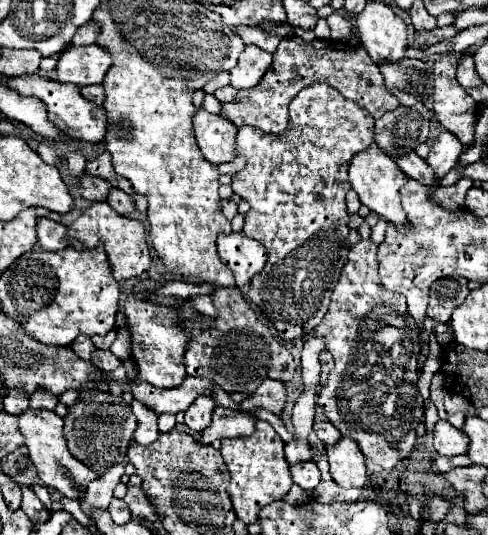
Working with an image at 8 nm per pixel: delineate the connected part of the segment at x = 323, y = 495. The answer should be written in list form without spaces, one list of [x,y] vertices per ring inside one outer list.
[[[314,438],[314,440],[310,440],[310,442],[314,442],[318,450],[322,450],[322,458],[318,460],[318,464],[320,464],[318,468],[320,468],[320,472],[322,472],[322,480],[320,480],[320,484],[314,488],[312,496],[314,496],[318,502],[324,502],[324,504],[330,504],[330,502],[356,502],[356,500],[360,500],[360,498],[362,498],[362,490],[344,490],[344,488],[340,488],[340,486],[332,480],[332,476],[330,476],[330,472],[328,472],[328,460],[326,460],[326,454],[324,454],[326,446],[324,446],[318,438]]]

